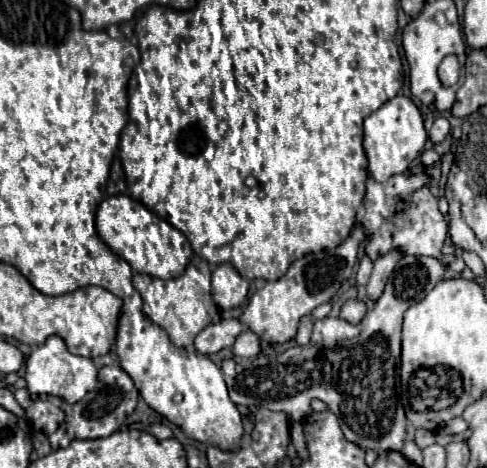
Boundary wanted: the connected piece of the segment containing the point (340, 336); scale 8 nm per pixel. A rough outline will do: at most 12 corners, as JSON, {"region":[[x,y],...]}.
{"region":[[403,256],[361,324],[221,364],[233,404],[301,422],[319,398],[345,438],[401,450],[401,322],[445,264]]}

